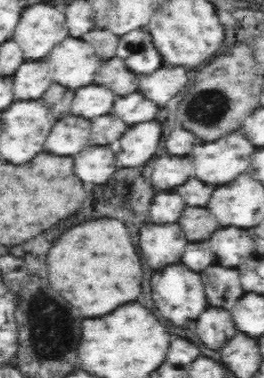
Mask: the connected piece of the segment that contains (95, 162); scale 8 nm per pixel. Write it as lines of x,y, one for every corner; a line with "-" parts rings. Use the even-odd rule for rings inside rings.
90,145
74,155
74,173
82,181
102,185
110,179
114,169
114,153
104,145

